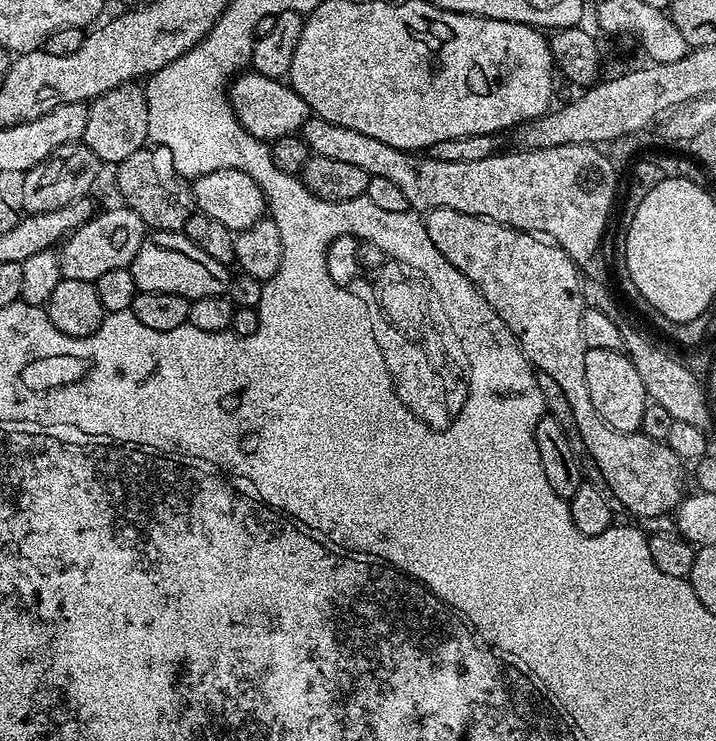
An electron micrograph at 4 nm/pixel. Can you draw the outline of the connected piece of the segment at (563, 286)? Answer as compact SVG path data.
M435 208L423 213L426 234L434 246L438 246L438 254L450 262L468 281L490 302L490 306L506 322L506 326L518 337L520 348L528 363L544 372L560 387L568 408L572 411L572 420L580 431L580 440L586 451L592 455L600 476L605 480L607 491L617 505L620 504L637 518L645 516L663 516L671 513L686 495L684 489L685 465L668 448L662 440L648 438L639 432L619 432L614 430L594 410L594 402L590 402L590 394L586 390L586 349L582 342L582 314L586 307L584 295L580 289L582 283L581 269L576 261L562 250L560 245L549 242L539 235L523 232L482 216L462 214L449 208Z

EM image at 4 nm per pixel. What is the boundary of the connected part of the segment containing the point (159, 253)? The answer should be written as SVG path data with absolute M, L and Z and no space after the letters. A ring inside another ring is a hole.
M149 231L130 267L137 289L142 292L178 294L191 302L207 296L222 296L228 291L229 265L214 262L210 254L198 250L198 246L194 246L183 232Z

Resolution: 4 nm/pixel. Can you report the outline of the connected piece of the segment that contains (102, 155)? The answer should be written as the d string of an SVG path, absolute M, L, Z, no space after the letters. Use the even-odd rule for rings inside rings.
M135 83L120 84L88 104L86 130L82 141L105 165L115 166L130 158L134 150L149 143L146 122L146 98L143 87ZM137 87L137 88L136 88Z

